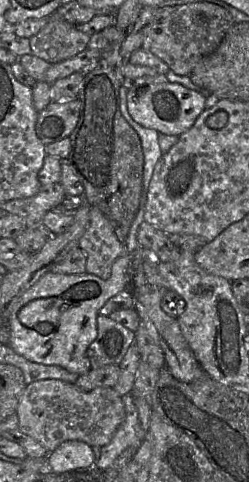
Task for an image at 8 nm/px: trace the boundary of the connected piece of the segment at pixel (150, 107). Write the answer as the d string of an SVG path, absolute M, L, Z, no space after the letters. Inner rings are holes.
M178 83L135 86L127 94L127 108L131 117L141 126L164 135L180 136L187 131L206 108L205 104L203 95Z

